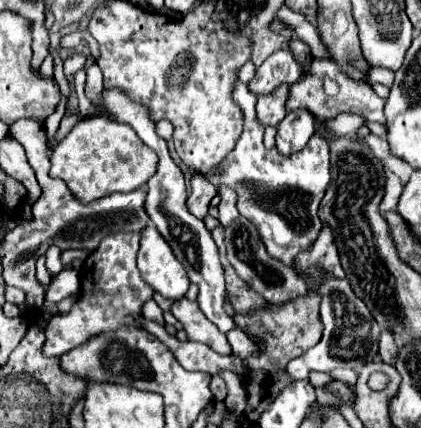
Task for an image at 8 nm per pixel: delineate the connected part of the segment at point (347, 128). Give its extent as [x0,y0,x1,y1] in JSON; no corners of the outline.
[324,115,364,135]

